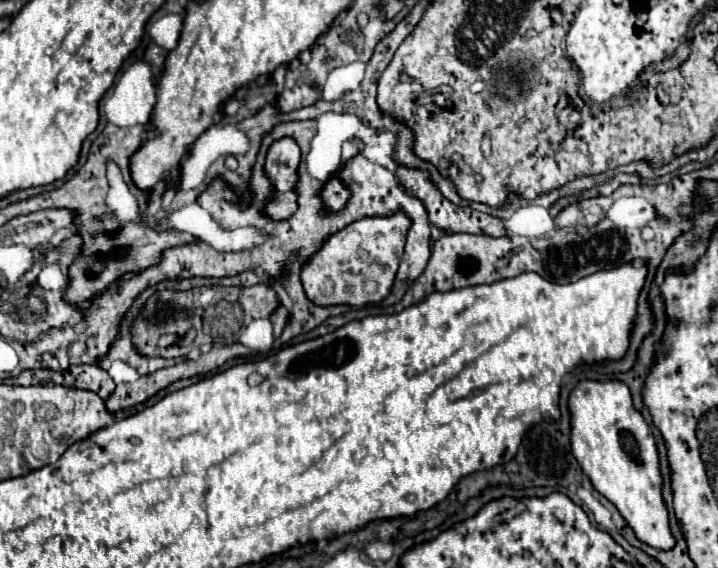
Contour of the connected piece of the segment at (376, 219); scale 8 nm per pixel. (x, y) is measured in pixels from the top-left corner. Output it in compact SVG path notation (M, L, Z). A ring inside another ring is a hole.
M397 210L389 216L367 216L325 238L323 246L301 268L307 298L317 306L363 306L381 302L393 286L411 218Z

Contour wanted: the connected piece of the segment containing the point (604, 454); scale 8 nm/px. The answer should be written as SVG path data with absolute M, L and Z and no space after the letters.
M581 380L569 394L571 452L593 488L611 500L641 542L669 550L675 546L667 508L661 498L659 452L643 416L633 408L631 392L621 380Z

